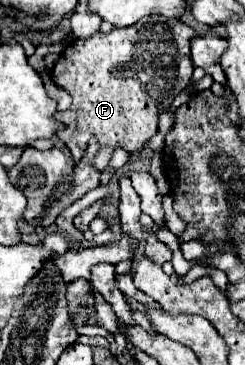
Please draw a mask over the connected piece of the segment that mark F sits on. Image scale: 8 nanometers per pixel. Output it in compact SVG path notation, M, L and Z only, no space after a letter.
M145 17L131 27L113 29L109 35L97 33L93 35L93 39L75 39L71 45L67 45L67 49L63 51L63 55L51 71L51 79L57 87L65 89L73 97L71 107L63 113L57 113L57 121L65 123L65 129L59 131L57 137L69 147L75 163L79 163L79 159L83 157L89 137L93 135L101 143L101 149L95 157L95 167L99 171L103 171L109 165L111 155L117 147L135 153L141 147L145 147L151 137L155 137L159 113L169 109L173 99L191 83L193 63L189 47L191 39L195 37L195 29L185 25L181 19Z

